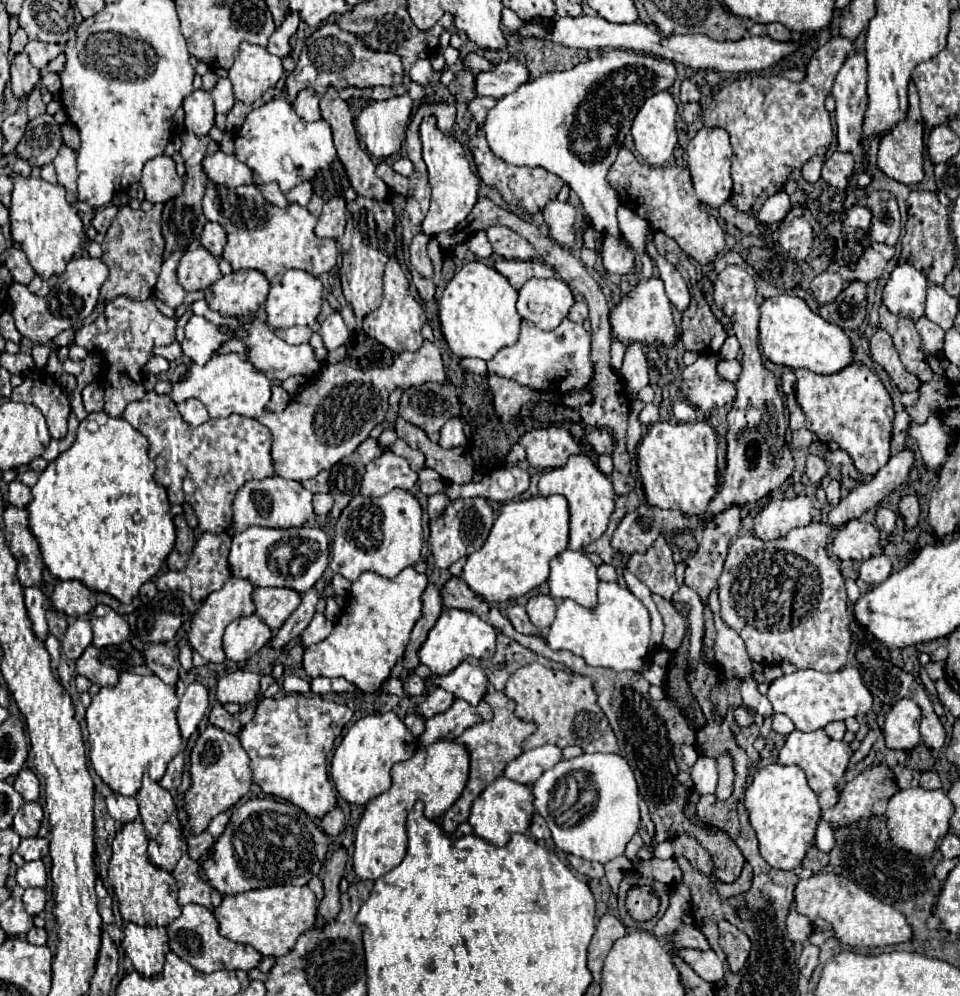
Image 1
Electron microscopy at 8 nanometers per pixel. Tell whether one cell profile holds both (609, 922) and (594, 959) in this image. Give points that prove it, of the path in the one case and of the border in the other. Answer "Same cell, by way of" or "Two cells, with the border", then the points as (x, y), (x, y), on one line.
Same cell, by way of (605, 941)

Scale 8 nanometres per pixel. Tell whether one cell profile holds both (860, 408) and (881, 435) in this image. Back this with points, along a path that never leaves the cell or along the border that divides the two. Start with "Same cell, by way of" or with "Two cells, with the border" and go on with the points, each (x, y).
Same cell, by way of (879, 413)

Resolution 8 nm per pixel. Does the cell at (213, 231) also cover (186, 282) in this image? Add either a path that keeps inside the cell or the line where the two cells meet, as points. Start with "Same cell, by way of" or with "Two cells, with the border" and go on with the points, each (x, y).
Two cells, with the border (200, 246), (205, 247), (205, 249), (209, 251), (209, 253), (211, 253), (211, 255), (213, 255), (213, 257), (216, 257), (218, 260)

